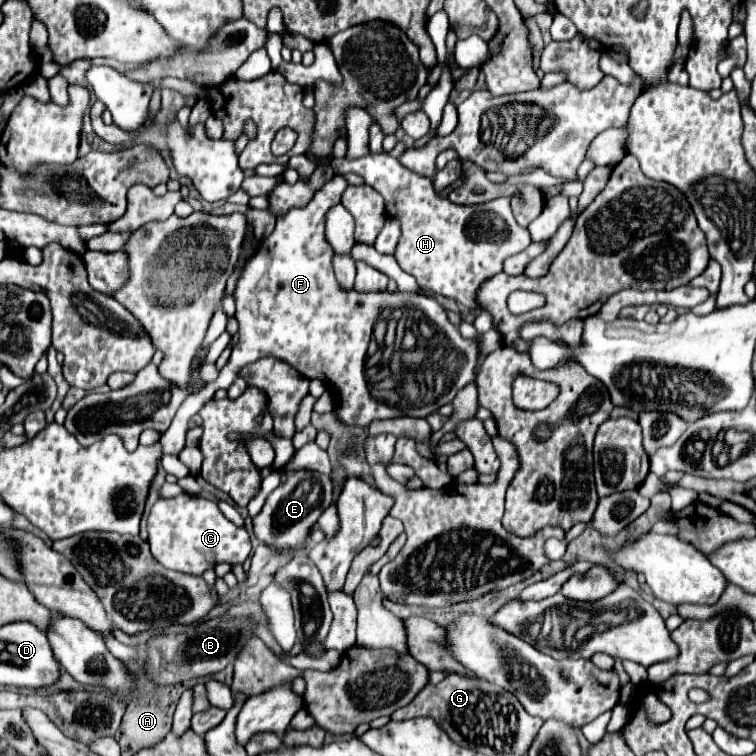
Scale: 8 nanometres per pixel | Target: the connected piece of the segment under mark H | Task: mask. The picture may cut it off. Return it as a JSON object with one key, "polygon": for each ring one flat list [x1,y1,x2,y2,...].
{"polygon":[[381,152,357,160,333,158,333,170,339,174,355,172,365,178,365,184,375,188,385,198,387,216,401,220,401,238,395,250,399,266,417,278,423,290,457,300,467,308,477,308,475,292,479,284,501,272,503,262,523,252,531,244,527,228,519,226,511,212,511,198,495,198,475,206,459,206,449,198,437,196,433,180,411,174,397,158]]}

